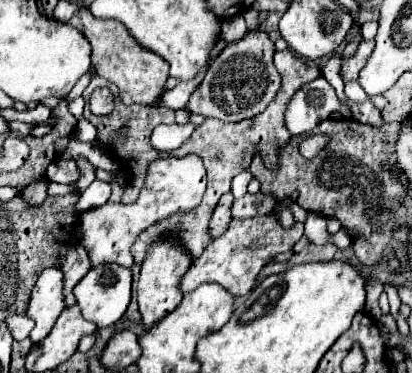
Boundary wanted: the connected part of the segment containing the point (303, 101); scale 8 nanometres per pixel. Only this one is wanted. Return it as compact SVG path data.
M321 75L311 83L301 85L287 103L285 127L297 137L311 133L321 121L329 119L333 111L339 109L339 99L331 83Z

